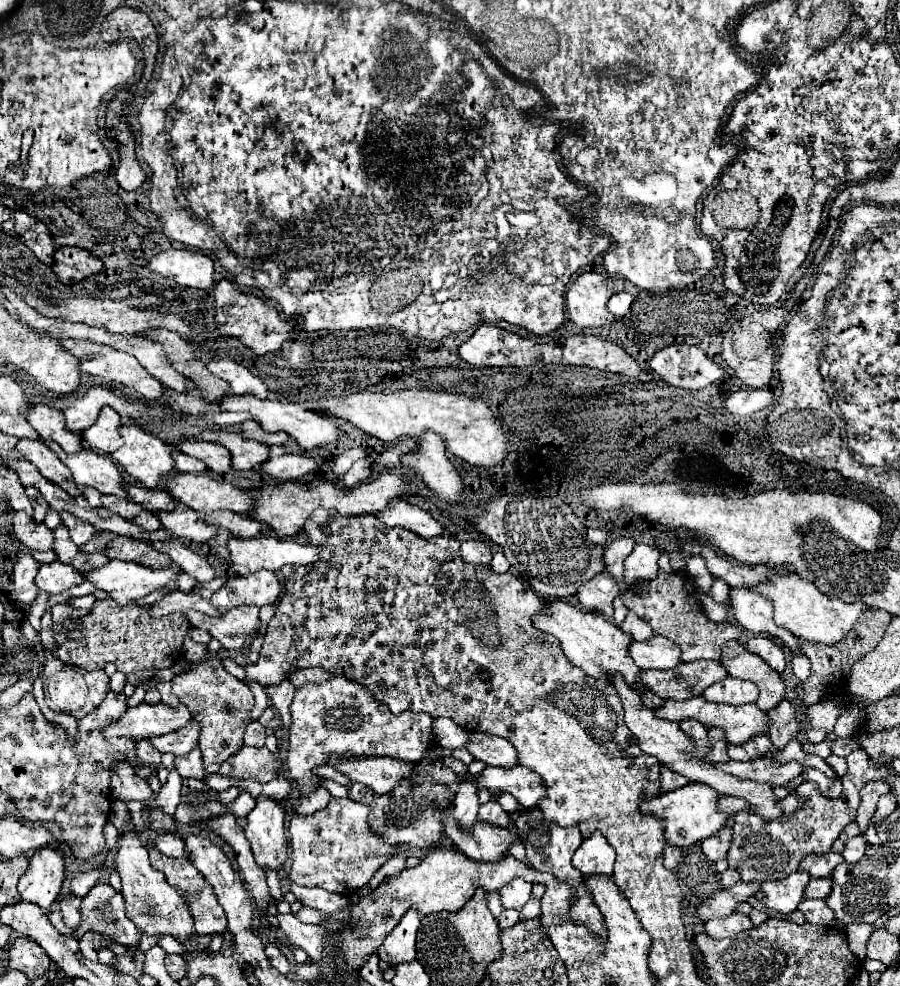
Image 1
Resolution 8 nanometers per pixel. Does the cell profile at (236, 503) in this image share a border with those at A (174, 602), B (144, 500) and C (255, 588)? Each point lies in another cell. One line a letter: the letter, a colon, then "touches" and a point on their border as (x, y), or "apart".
A: apart
B: touches (171, 494)
C: apart

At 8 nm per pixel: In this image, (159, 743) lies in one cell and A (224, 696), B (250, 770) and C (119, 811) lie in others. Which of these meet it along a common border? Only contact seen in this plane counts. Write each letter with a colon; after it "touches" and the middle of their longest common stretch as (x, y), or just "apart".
A: touches (200, 730)
B: apart
C: apart

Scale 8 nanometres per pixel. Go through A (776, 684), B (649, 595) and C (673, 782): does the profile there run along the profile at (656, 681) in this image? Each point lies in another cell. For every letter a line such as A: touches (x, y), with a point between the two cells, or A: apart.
A: touches (724, 667)
B: touches (700, 659)
C: apart

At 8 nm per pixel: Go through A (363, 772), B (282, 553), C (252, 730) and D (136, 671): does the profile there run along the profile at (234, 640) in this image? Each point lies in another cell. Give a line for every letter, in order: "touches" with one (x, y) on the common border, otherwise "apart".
A: apart
B: apart
C: apart
D: touches (185, 617)

